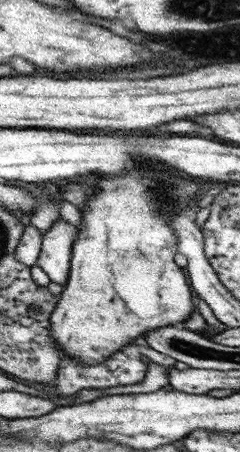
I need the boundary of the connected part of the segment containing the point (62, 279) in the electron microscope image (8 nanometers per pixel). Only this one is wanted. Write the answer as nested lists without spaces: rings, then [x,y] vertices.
[[[59,219],[41,235],[36,266],[46,274],[49,282],[65,285],[70,267],[70,247],[76,239],[77,228]]]

